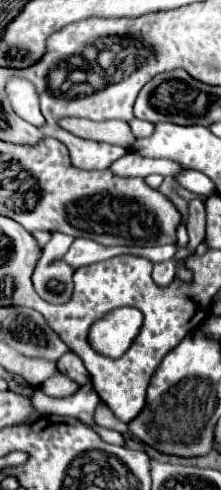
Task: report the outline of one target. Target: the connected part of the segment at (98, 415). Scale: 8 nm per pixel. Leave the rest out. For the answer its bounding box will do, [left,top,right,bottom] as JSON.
[94,402,128,436]

